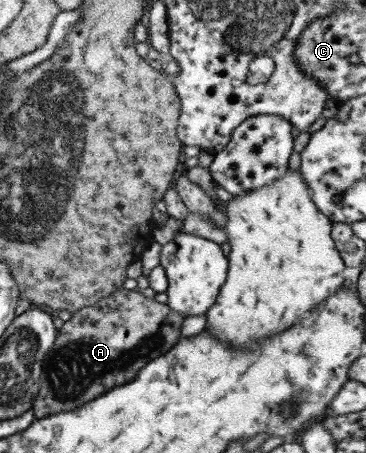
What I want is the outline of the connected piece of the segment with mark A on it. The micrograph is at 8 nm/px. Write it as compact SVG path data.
M120 288L109 296L99 299L90 307L83 307L71 313L70 319L57 326L57 333L50 349L41 360L42 376L39 378L37 393L31 404L36 419L78 408L104 394L106 390L130 382L135 374L153 358L162 356L180 338L179 328L183 316L170 310L166 304L144 298L139 290Z

